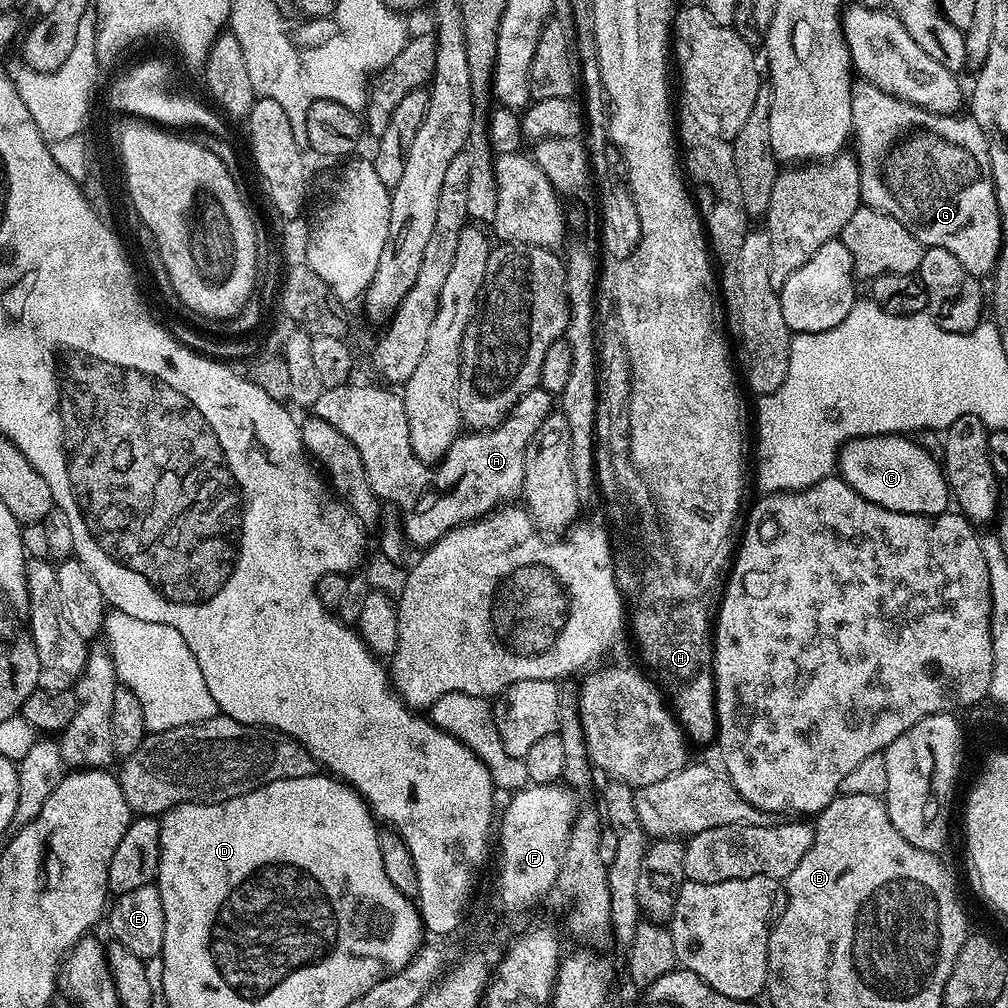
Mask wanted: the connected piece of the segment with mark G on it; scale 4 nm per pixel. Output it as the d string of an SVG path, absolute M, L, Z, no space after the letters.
M867 82L852 85L851 135L856 140L854 159L860 166L860 199L867 207L877 208L902 222L918 242L930 248L945 248L978 278L993 271L1002 242L995 184L988 157L988 135L968 114L947 116L928 112L899 100Z

